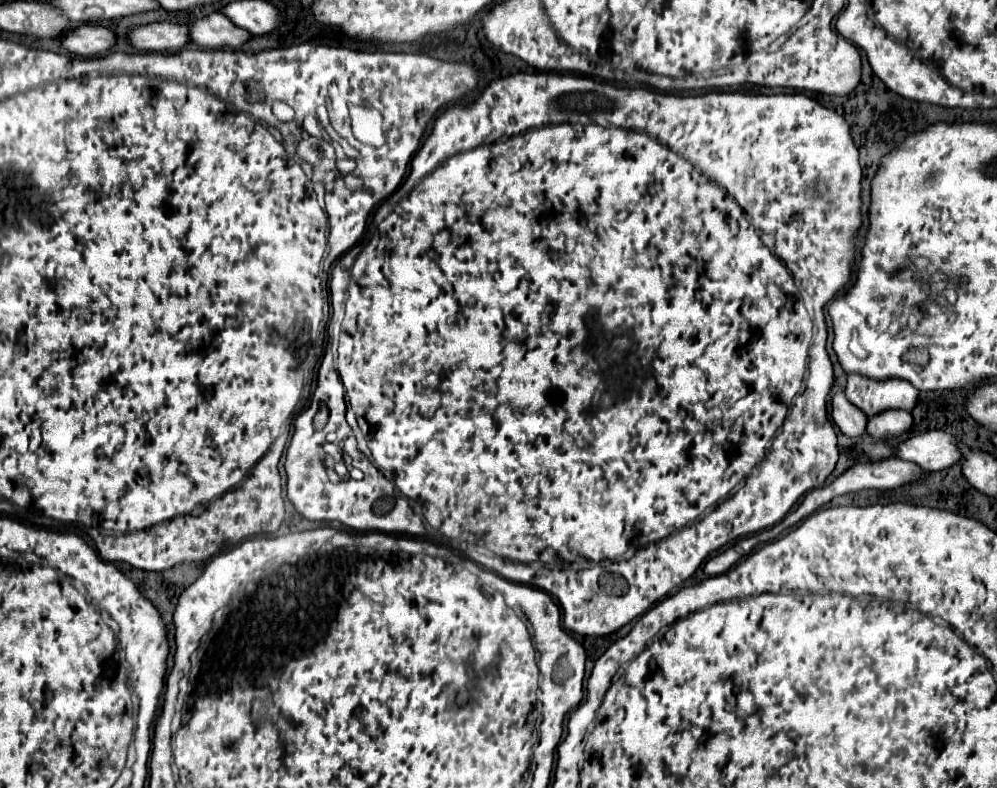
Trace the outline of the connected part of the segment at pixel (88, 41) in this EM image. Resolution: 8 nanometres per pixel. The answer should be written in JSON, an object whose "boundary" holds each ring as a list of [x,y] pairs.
{"boundary":[[[81,25],[73,31],[69,31],[67,35],[63,35],[61,43],[73,55],[91,57],[91,55],[99,55],[103,51],[109,51],[117,43],[117,37],[107,27]]]}

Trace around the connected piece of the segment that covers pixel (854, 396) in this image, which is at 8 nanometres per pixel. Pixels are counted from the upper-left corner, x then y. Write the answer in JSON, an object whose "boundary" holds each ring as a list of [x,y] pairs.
{"boundary":[[[849,375],[845,397],[855,407],[859,407],[867,417],[873,417],[889,409],[913,411],[919,401],[919,391],[915,391],[911,383],[901,379],[873,381],[873,379],[863,379],[859,375]]]}

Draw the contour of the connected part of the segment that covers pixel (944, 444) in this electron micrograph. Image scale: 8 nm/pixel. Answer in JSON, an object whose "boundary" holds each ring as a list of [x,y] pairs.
{"boundary":[[[927,431],[901,443],[897,449],[897,457],[913,461],[925,471],[943,471],[963,459],[963,453],[955,441],[957,437],[951,433]]]}

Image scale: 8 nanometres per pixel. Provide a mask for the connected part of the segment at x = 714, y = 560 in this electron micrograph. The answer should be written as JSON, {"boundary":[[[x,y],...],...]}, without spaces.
{"boundary":[[[729,547],[729,549],[717,553],[715,557],[711,557],[711,559],[705,563],[705,573],[707,573],[707,575],[725,573],[725,571],[729,571],[739,559],[741,559],[741,553],[737,553],[733,547]]]}

